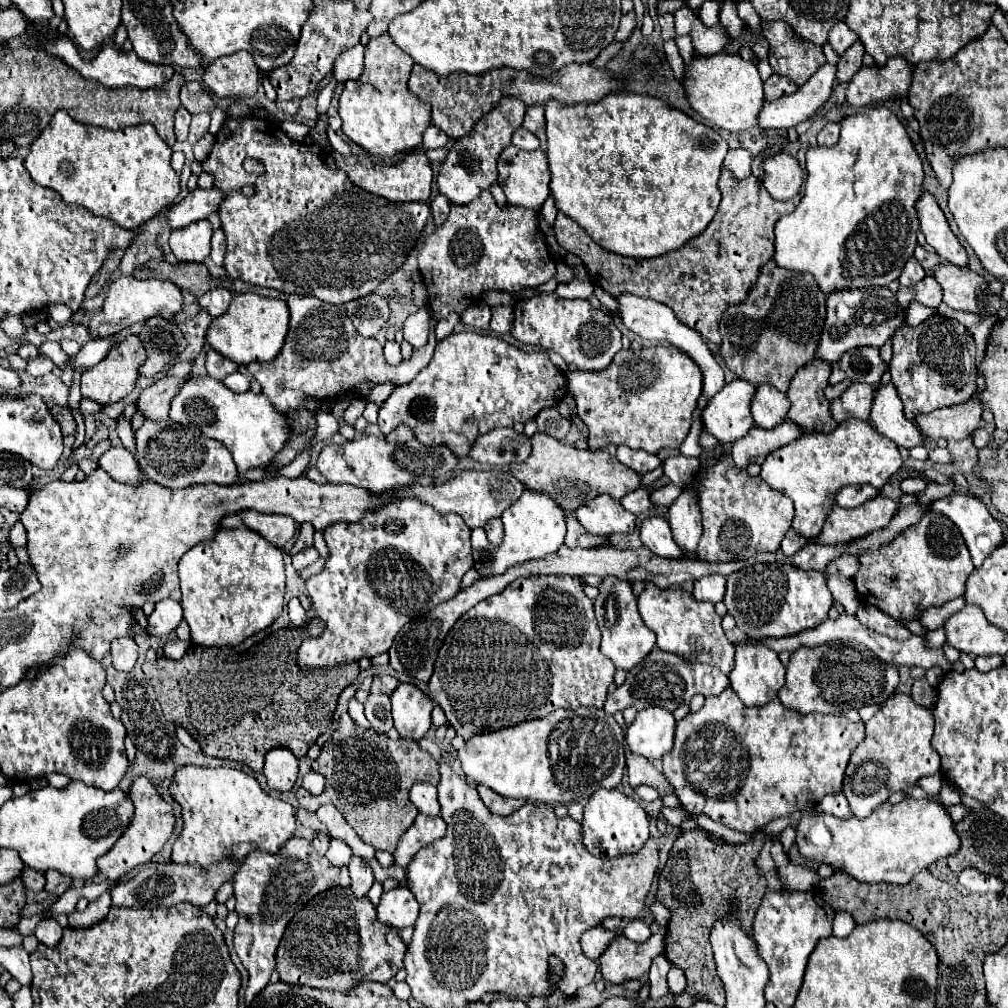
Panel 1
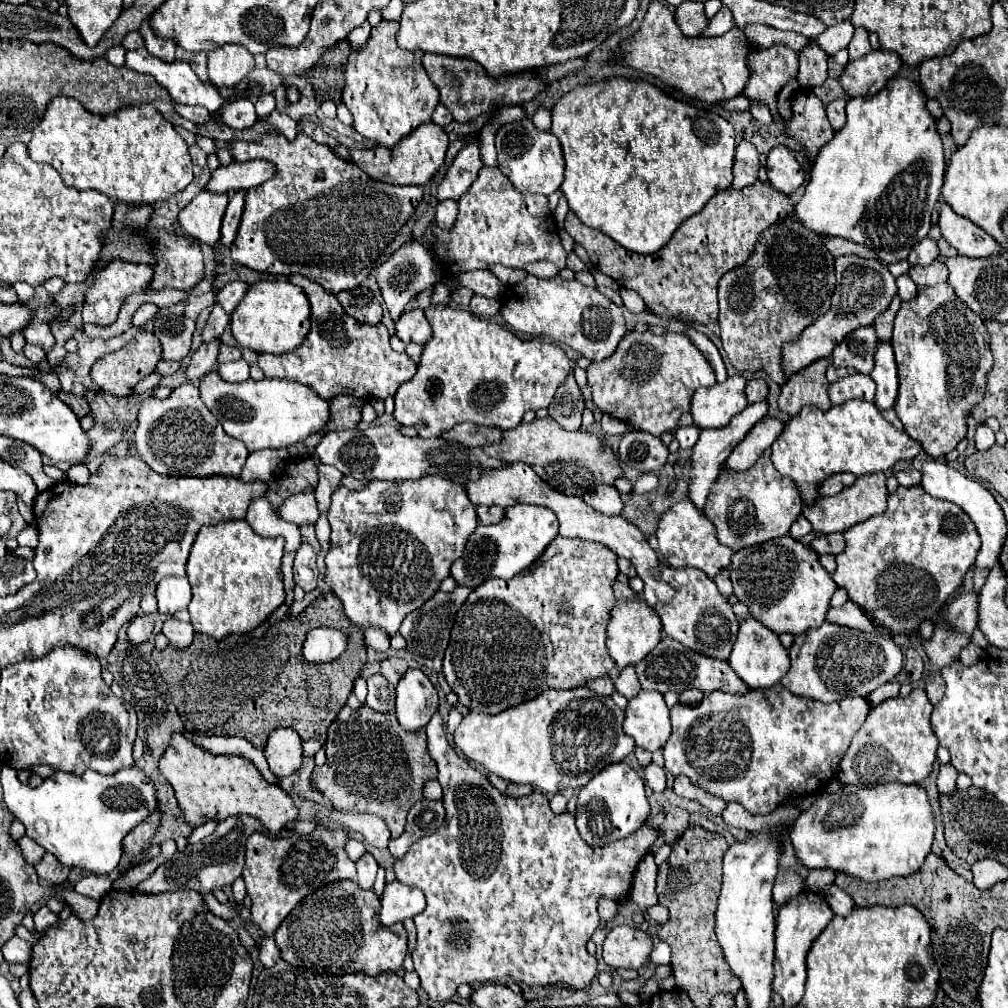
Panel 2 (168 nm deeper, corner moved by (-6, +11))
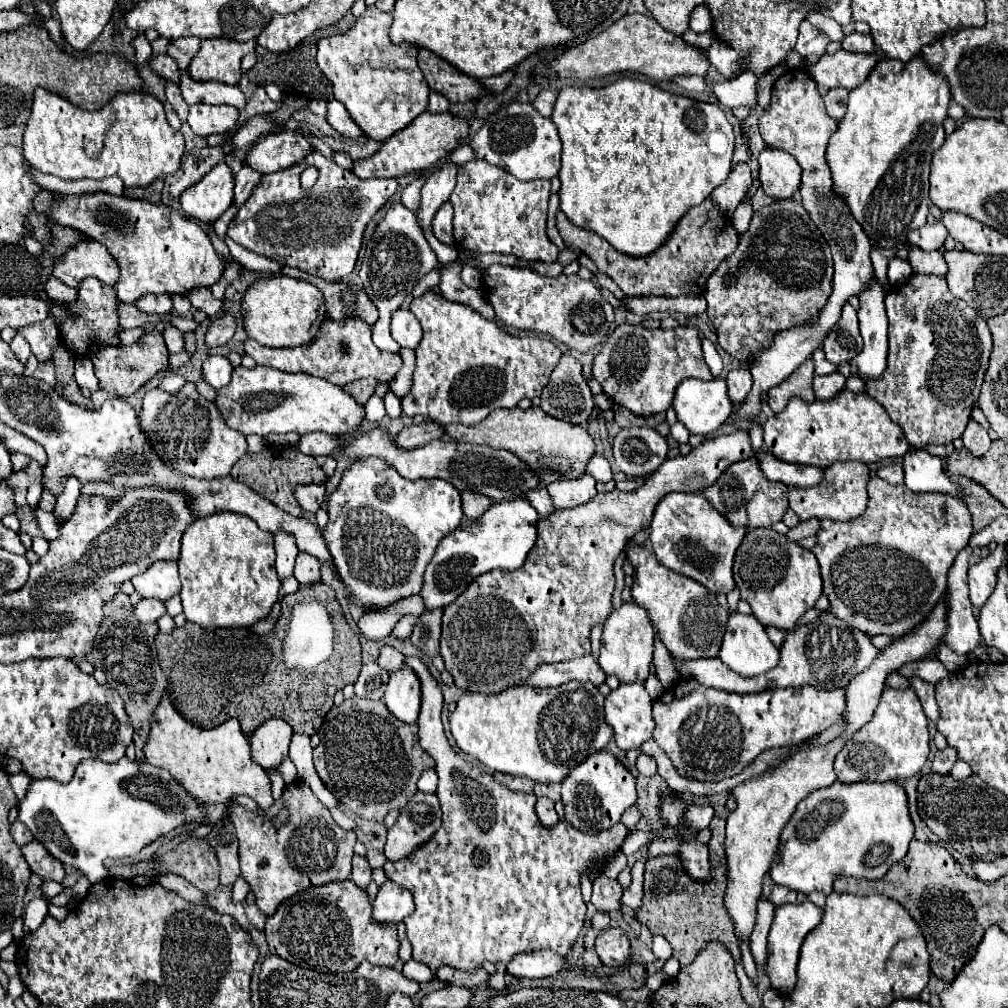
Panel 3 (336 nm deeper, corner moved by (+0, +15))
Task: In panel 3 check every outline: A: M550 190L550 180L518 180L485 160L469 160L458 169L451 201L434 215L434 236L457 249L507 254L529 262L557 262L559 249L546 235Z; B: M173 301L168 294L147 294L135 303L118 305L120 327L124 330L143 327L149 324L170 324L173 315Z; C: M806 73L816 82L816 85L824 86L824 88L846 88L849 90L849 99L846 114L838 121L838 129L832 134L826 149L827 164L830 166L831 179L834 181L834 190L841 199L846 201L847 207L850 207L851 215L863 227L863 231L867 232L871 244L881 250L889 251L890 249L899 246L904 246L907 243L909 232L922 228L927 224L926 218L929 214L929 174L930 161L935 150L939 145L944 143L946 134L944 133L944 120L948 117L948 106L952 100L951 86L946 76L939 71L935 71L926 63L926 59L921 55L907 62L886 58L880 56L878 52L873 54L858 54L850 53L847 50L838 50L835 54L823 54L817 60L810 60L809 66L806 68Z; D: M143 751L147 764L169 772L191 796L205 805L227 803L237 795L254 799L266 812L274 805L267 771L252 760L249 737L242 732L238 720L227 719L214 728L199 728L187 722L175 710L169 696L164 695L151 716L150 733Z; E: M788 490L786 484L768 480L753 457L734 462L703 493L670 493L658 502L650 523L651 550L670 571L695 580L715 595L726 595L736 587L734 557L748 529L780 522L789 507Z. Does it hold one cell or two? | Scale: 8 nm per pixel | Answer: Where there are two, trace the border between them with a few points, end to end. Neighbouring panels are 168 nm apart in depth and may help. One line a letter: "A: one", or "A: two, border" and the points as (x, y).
A: two, border (451, 201), (453, 210), (452, 233), (455, 244)
B: two, border (134, 304), (147, 313), (172, 312)
C: two, border (880, 56), (865, 79), (849, 91)
D: one
E: two, border (703, 493), (703, 496), (731, 523), (749, 528)

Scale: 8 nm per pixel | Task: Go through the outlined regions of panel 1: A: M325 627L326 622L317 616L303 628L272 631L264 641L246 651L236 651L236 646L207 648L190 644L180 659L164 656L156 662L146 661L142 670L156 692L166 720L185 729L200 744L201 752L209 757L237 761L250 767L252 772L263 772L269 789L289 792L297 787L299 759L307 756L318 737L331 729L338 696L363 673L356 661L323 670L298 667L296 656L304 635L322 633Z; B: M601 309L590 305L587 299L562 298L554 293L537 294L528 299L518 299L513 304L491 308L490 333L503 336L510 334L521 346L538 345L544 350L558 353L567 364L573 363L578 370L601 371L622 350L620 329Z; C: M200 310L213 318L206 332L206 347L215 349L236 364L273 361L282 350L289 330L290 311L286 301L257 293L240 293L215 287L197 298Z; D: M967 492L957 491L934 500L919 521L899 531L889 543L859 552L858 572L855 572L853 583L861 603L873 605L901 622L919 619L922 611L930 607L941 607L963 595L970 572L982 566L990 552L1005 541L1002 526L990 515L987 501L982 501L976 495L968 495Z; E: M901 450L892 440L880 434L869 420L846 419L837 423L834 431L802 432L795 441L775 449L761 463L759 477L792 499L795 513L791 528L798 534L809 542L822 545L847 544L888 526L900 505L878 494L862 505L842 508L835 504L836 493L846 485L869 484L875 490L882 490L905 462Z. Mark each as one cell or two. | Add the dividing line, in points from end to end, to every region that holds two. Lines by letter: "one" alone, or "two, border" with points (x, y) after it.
A: two, border (298, 759), (284, 746), (275, 746), (264, 756), (263, 771)
B: two, border (513, 304), (512, 324), (509, 333)
C: two, border (234, 292), (225, 312), (213, 318)
D: two, border (929, 507), (943, 514), (958, 529), (967, 546), (974, 568)
E: two, border (835, 504), (825, 516), (821, 529), (813, 540)

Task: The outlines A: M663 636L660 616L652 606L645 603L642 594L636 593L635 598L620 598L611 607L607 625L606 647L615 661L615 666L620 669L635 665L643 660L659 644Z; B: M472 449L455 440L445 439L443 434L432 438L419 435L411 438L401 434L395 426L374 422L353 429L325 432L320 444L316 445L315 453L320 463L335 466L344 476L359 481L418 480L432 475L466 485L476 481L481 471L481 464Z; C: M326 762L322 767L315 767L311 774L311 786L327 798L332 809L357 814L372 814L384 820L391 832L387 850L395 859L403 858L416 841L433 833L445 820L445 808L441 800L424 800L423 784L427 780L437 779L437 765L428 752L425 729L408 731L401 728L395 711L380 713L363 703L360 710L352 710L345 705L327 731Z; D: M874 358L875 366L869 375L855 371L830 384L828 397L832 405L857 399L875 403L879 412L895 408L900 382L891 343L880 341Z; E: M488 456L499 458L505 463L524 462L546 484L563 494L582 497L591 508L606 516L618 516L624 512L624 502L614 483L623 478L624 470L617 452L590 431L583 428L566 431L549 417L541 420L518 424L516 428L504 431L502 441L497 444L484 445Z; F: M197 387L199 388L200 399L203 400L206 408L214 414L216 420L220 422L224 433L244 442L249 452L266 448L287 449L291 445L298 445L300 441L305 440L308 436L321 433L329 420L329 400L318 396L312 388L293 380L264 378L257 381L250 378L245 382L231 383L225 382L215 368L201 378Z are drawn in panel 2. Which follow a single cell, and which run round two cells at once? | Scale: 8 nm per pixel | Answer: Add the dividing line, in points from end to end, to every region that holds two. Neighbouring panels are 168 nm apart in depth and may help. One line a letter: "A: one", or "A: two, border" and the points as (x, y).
A: one
B: one
C: two, border (422, 799), (420, 798), (416, 801), (407, 811), (404, 829), (401, 834), (391, 839)
D: two, border (868, 375), (874, 383), (875, 402)
E: two, border (613, 485), (600, 483), (581, 496)
F: one

